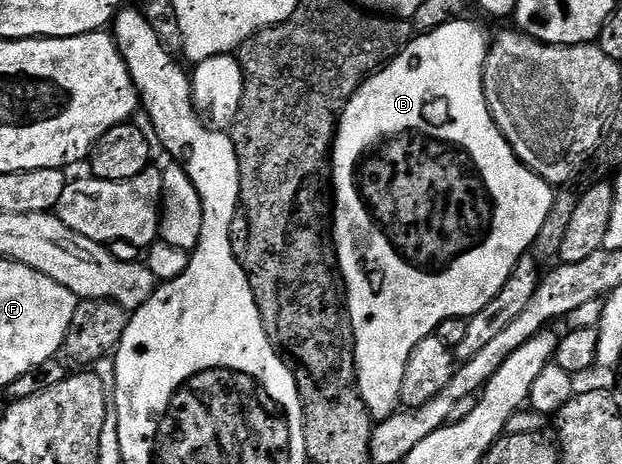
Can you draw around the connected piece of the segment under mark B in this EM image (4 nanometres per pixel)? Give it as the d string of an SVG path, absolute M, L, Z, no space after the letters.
M467 21L450 22L436 30L412 37L396 58L392 58L383 69L364 78L339 118L334 149L329 155L329 182L332 187L339 186L337 253L339 271L345 276L347 311L351 313L351 327L355 333L355 369L361 400L365 400L367 410L375 420L389 418L400 409L405 368L413 348L417 348L421 340L432 337L445 320L472 318L481 312L481 308L485 308L485 304L489 304L489 300L493 300L493 296L497 296L497 292L501 292L505 280L509 280L520 258L534 247L537 232L541 232L541 224L545 224L545 216L549 216L556 195L551 183L524 166L497 128L483 91L483 69L489 49L489 34L487 38L486 32L477 23Z

